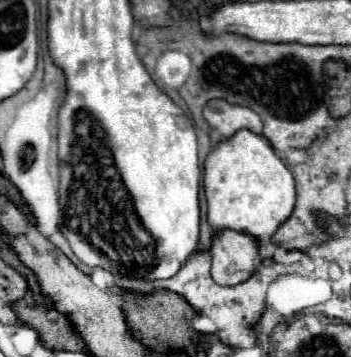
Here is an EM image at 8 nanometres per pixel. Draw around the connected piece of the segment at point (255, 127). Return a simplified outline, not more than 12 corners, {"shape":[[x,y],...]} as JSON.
{"shape":[[211,100],[203,108],[223,138],[261,134],[261,118],[243,106]]}

